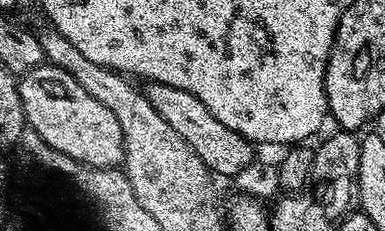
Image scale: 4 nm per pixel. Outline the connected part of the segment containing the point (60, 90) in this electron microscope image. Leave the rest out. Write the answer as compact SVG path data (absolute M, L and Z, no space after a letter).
M45 62L23 73L18 83L27 127L42 142L91 168L120 168L123 165L122 130L114 114L110 114L98 98L93 98L75 80L74 74L66 74L66 70Z

